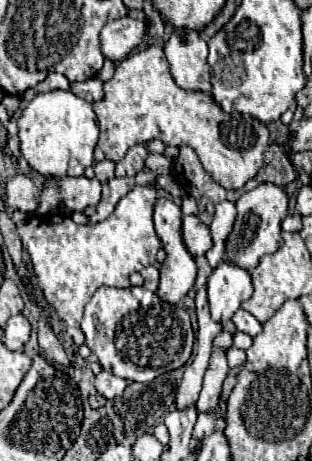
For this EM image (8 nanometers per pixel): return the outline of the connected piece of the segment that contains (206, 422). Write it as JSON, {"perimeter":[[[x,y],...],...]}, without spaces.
{"perimeter":[[[219,399],[219,405],[217,409],[211,409],[211,411],[199,411],[197,413],[197,423],[193,427],[193,437],[197,441],[201,441],[203,437],[215,433],[215,431],[221,431],[227,423],[227,403],[223,399]]]}

